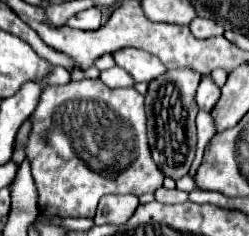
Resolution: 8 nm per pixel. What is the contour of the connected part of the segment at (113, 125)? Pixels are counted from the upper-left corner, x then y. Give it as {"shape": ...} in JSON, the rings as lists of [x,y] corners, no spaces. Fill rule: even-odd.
{"shape":[[[81,80],[45,88],[33,112],[33,128],[25,154],[31,160],[41,218],[93,218],[101,196],[153,194],[163,186],[165,178],[149,152],[143,96],[135,88],[111,90],[101,80]]]}

